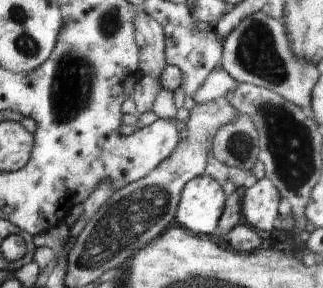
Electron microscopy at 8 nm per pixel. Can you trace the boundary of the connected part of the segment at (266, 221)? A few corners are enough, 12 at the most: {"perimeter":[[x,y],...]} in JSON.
{"perimeter":[[266,177],[243,190],[242,218],[257,232],[278,218],[278,189]]}

